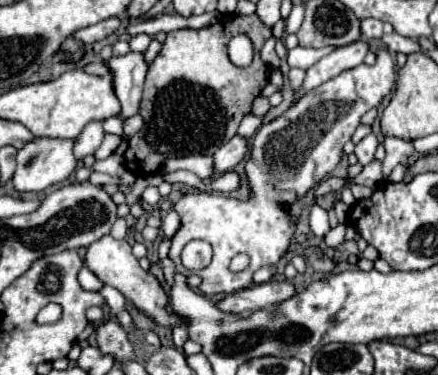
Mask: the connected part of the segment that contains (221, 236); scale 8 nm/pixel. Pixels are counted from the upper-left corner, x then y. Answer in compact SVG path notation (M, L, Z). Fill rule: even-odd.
M378 49L376 51L376 63L370 67L370 65L358 65L356 69L348 69L344 73L340 73L338 77L334 77L332 81L326 81L324 85L320 85L318 89L314 89L312 93L304 95L300 99L298 105L292 105L284 115L280 115L282 119L274 119L270 121L268 125L262 125L256 133L256 139L252 141L252 151L250 151L250 161L254 161L264 173L270 173L270 179L268 179L268 189L264 189L264 193L258 193L256 197L248 199L248 201L236 201L232 203L232 207L228 207L228 195L224 193L186 193L180 201L174 203L174 211L178 213L180 217L180 229L176 231L176 235L172 237L172 245L170 245L170 251L168 251L168 257L174 261L176 265L176 271L180 275L198 275L202 279L200 283L200 291L204 295L228 295L228 293L236 293L240 289L246 289L246 287L252 287L252 275L260 269L260 267L266 267L266 265L274 265L282 259L282 255L288 251L288 245L290 245L290 239L294 235L294 229L296 229L296 217L292 217L288 213L286 207L290 207L292 203L296 203L298 199L302 199L316 183L320 183L330 171L334 171L344 155L344 145L346 141L350 141L352 133L356 131L356 127L360 125L360 117L380 105L380 101L392 91L394 87L394 81L396 81L396 63L394 59L390 57L390 53L386 49ZM192 239L204 239L212 245L214 249L214 257L212 257L212 263L208 267L204 267L202 271L188 271L184 269L182 261L180 261L180 251L182 247L192 241ZM236 253L246 253L252 261L250 261L250 267L242 273L230 273L228 265L230 265L230 259L236 255Z

